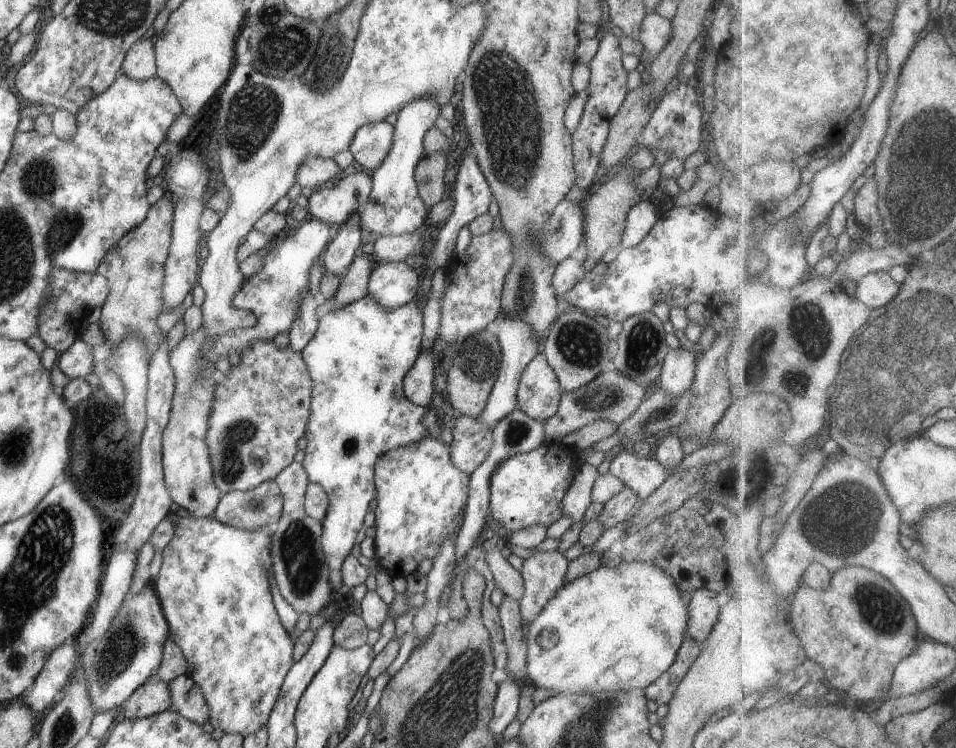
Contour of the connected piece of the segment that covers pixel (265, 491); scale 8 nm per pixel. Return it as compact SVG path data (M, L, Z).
M274 479L247 491L222 494L213 518L237 529L273 527L283 511L283 496Z

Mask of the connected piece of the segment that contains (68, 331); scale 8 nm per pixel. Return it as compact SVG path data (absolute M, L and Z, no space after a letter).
M56 269L49 278L49 297L47 303L41 308L38 315L37 334L42 338L47 347L56 350L55 362L62 356L75 340L82 336L80 329L83 321L96 306L102 306L109 293L109 285L106 277L98 273L68 272L64 269Z

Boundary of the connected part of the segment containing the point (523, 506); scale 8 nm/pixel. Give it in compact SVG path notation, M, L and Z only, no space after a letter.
M544 442L538 448L503 460L492 473L489 484L490 519L499 520L512 532L532 525L550 526L562 516L561 500L573 482L576 452L560 442Z

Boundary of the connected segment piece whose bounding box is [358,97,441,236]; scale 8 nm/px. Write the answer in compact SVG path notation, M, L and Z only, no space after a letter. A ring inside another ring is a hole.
M432 97L413 100L397 112L397 121L393 125L393 141L388 154L380 167L372 174L373 187L368 200L360 204L358 210L361 230L374 232L380 236L405 235L418 232L427 220L429 209L420 198L415 181L415 168L424 155L423 138L426 131L434 126L440 114L441 106Z

